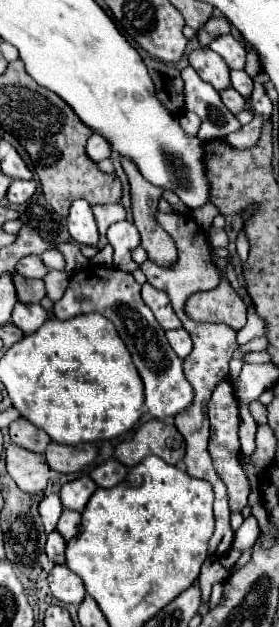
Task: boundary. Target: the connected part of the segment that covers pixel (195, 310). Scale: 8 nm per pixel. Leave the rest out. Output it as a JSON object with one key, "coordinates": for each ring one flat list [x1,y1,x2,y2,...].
{"coordinates":[[224,275,216,289,192,295,186,303,186,311,196,321,224,323,234,331,240,331,246,325,246,307]]}

